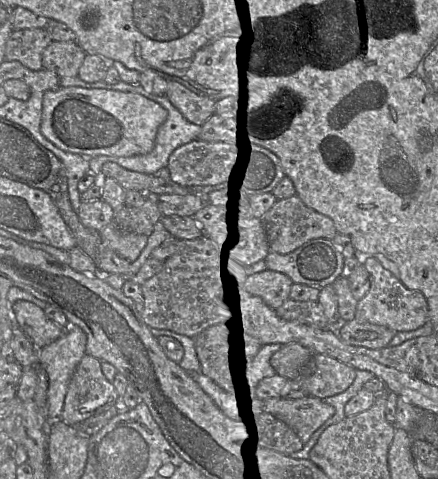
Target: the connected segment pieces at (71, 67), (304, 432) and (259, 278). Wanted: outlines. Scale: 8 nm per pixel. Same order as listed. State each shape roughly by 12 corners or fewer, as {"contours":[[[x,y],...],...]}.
{"contours":[[[52,41],[43,69],[76,77],[86,55],[76,41]],[[310,395],[270,397],[304,444],[335,413]],[[256,272],[249,283],[274,309],[290,299],[294,285],[287,274]]]}

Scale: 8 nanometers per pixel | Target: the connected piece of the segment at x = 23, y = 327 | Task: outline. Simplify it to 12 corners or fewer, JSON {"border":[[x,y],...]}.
{"border":[[30,302],[15,303],[17,328],[37,352],[63,335]]}

